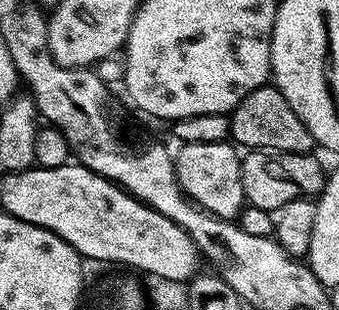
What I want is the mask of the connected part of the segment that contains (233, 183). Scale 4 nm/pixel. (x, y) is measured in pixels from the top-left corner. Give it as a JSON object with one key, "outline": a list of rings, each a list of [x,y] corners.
{"outline":[[[231,141],[214,144],[183,143],[175,151],[176,175],[182,192],[196,205],[209,210],[214,216],[229,220],[239,219],[244,209],[244,189],[242,188],[242,172],[240,171],[241,155]]]}

